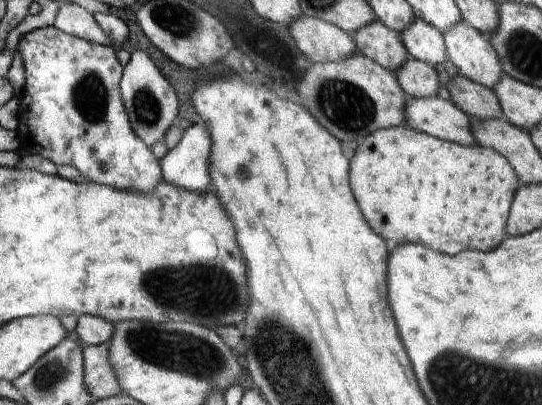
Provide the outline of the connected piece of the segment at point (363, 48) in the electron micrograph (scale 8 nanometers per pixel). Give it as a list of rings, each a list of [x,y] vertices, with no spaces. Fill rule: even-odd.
[[[378,18],[352,35],[359,53],[371,57],[390,72],[398,72],[398,68],[408,58],[399,33],[388,28]]]

